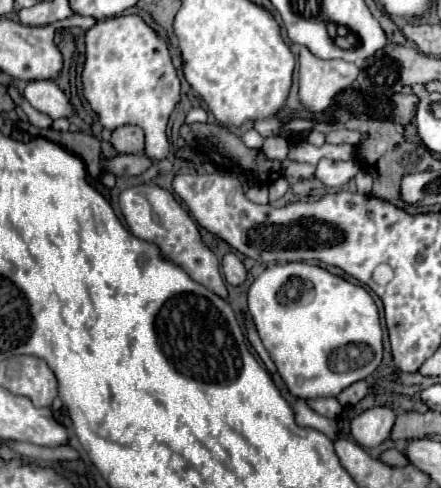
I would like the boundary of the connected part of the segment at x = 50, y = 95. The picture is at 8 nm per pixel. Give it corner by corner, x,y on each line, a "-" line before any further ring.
31,81
23,89
23,97
37,109
39,113
49,115
51,119
69,119
75,113
75,107
65,97
65,93
53,81

